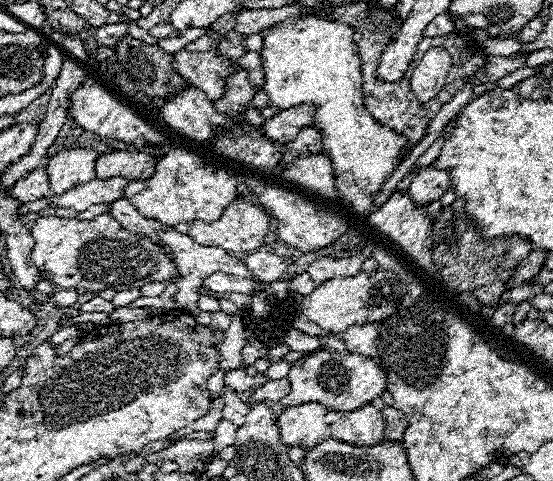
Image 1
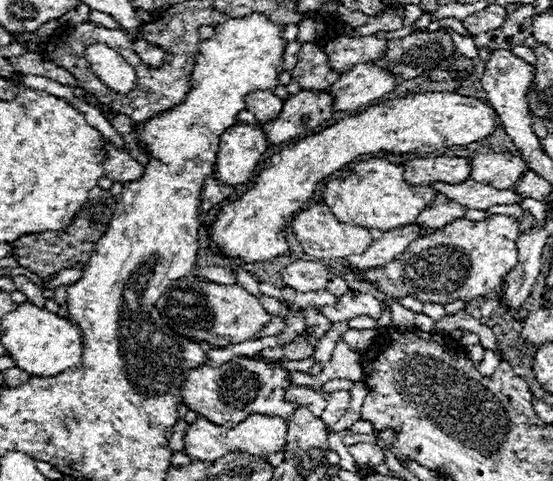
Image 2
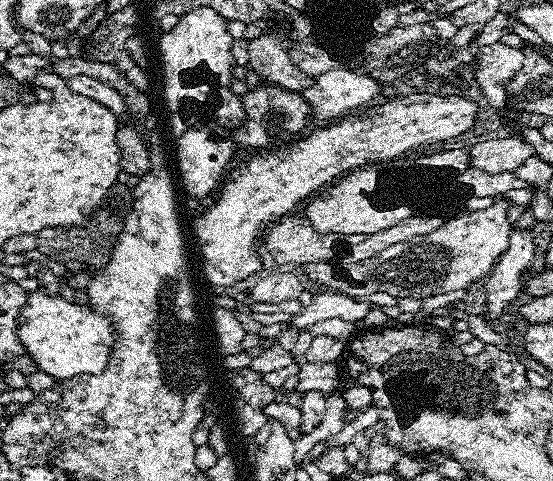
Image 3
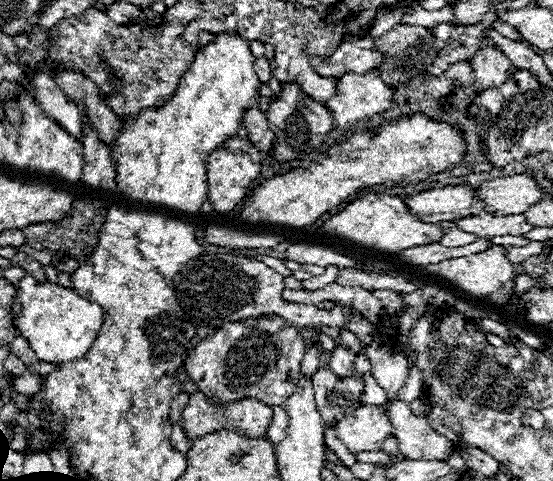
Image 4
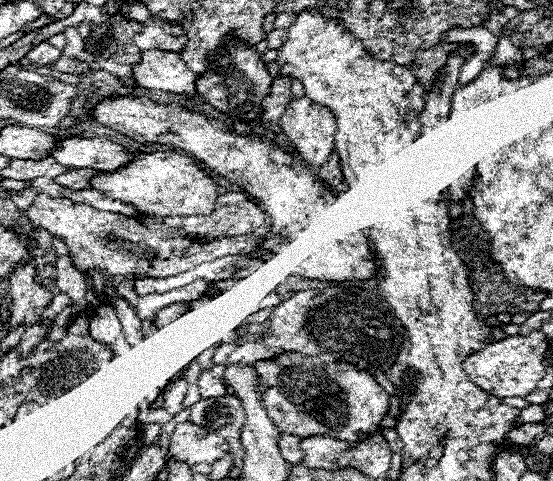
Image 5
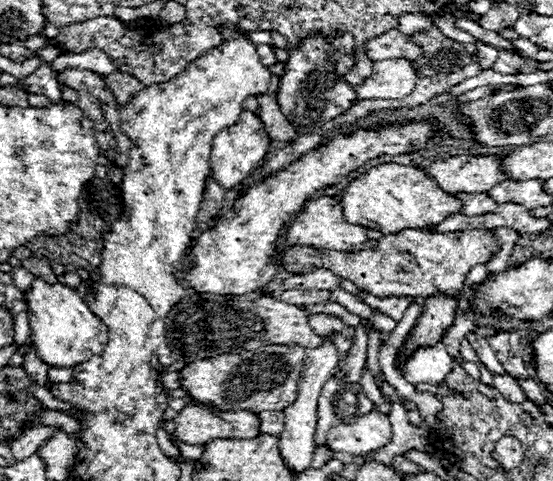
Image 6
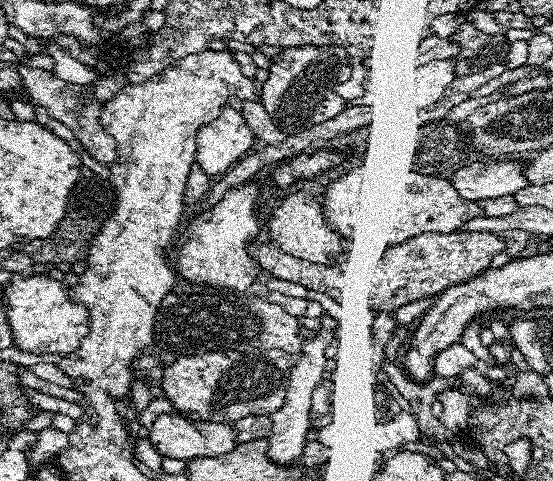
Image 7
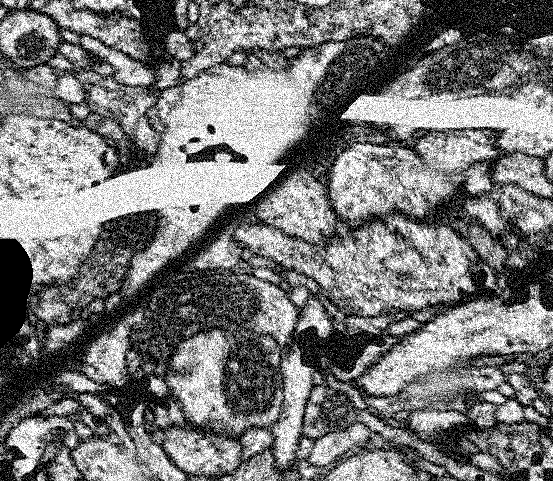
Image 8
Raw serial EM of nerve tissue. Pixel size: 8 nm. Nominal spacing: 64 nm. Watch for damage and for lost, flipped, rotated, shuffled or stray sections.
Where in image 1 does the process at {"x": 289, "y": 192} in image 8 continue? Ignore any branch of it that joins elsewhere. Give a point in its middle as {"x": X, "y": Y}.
{"x": 242, "y": 225}

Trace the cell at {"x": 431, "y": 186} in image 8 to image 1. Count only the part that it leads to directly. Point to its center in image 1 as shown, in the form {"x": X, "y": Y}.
{"x": 181, "y": 191}

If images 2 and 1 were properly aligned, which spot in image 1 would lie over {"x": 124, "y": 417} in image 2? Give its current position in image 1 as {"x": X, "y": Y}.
{"x": 442, "y": 401}

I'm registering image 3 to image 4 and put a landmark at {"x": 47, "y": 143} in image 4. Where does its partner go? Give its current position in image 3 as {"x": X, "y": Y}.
{"x": 85, "y": 115}

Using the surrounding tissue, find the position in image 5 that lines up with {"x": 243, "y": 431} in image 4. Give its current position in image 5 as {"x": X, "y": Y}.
{"x": 327, "y": 466}

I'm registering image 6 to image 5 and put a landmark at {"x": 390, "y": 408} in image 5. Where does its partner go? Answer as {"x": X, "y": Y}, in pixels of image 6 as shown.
{"x": 177, "y": 385}

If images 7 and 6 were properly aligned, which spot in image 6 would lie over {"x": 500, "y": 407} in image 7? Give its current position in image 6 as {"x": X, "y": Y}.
{"x": 484, "y": 413}

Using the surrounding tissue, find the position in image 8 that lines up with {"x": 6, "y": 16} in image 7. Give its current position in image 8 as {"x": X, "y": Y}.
{"x": 61, "y": 23}

